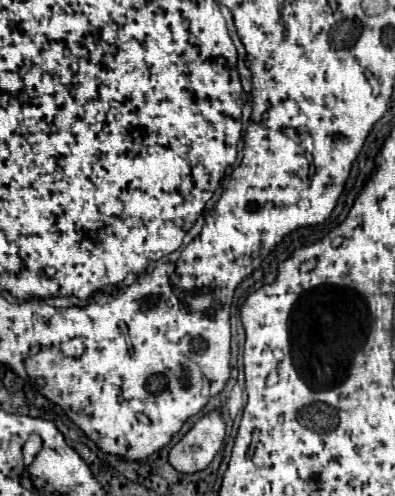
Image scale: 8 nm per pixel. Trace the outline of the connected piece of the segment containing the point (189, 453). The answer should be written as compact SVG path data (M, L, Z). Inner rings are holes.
M218 410L202 416L190 428L190 432L174 444L174 448L170 450L170 464L186 474L204 470L212 462L214 454L220 450L224 442L224 432L226 426Z

